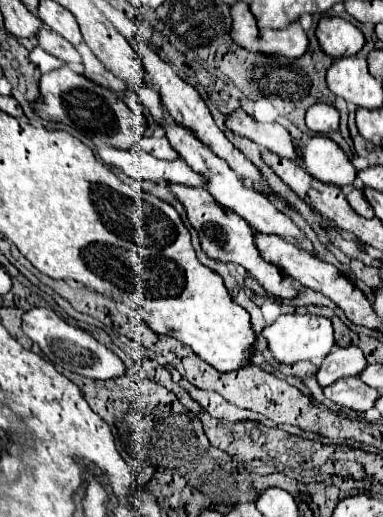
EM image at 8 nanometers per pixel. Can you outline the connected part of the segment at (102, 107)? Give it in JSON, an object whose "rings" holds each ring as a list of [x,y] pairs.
{"rings":[[[67,66],[43,74],[39,80],[39,90],[41,96],[33,104],[37,114],[51,122],[63,122],[75,128],[77,132],[85,134],[87,138],[93,138],[97,134],[111,136],[115,132],[115,146],[133,148],[147,130],[145,118],[137,116],[131,108],[127,108],[123,100],[119,100],[109,88],[103,88],[81,74],[75,74]]]}

